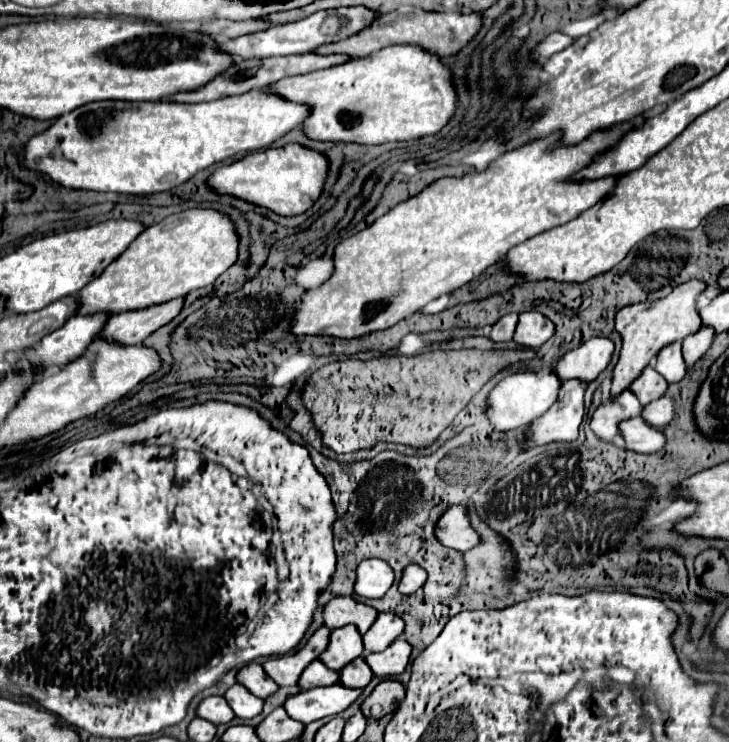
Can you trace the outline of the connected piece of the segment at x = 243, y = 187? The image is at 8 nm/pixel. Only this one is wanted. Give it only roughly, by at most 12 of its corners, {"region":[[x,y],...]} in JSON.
{"region":[[300,143],[212,173],[218,193],[278,215],[322,195],[330,159]]}

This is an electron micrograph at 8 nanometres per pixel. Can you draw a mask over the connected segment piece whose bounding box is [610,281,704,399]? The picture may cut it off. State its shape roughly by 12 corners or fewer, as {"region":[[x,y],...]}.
{"region":[[688,281],[664,301],[616,313],[622,351],[612,399],[656,359],[660,349],[700,329]]}

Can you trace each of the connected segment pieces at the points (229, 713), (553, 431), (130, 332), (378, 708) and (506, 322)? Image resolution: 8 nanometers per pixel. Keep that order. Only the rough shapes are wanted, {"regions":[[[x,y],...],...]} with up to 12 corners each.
{"regions":[[[206,697],[198,715],[214,725],[236,717],[224,697]],[[568,379],[544,417],[526,431],[528,447],[574,441],[588,383]],[[184,297],[124,311],[108,319],[102,337],[142,343],[170,323]],[[382,681],[362,703],[366,717],[394,713],[404,701],[404,685]],[[518,313],[500,317],[490,339],[510,341],[518,325]]]}

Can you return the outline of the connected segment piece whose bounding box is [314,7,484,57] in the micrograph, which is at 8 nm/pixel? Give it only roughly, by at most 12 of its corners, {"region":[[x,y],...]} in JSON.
{"region":[[396,9],[372,27],[314,53],[366,57],[422,43],[456,55],[482,29],[482,13]]}

